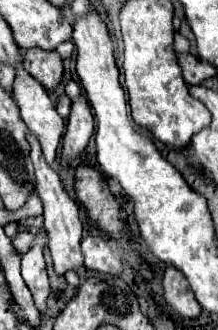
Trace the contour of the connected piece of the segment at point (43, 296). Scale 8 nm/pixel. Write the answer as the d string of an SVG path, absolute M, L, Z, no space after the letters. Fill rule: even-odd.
M47 234L37 236L35 246L27 254L23 254L23 258L21 258L21 276L27 284L27 288L31 290L39 312L47 310L47 298L51 292L47 272L45 272L45 258L43 258L43 246L47 244L45 236Z

